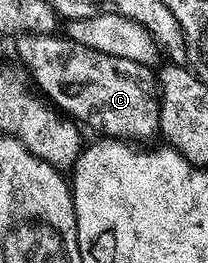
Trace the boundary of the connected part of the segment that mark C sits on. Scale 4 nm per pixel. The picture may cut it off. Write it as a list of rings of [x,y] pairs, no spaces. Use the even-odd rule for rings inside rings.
[[[57,33],[18,34],[16,41],[19,60],[30,69],[35,84],[59,106],[57,109],[63,115],[83,127],[86,125],[99,130],[99,135],[108,138],[138,140],[134,138],[150,138],[159,133],[156,78],[151,67],[136,64],[136,60],[124,60],[120,56],[108,56],[104,52],[84,48],[84,44],[76,44],[69,36],[58,37]]]

